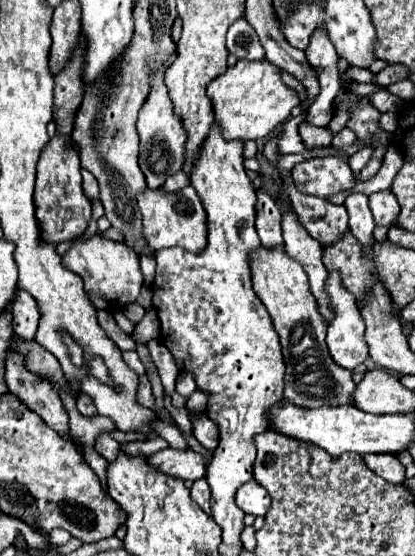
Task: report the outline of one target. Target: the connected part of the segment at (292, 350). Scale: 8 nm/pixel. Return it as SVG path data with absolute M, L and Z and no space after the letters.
M260 247L252 255L252 283L256 295L262 299L268 313L272 315L274 327L280 335L286 363L284 399L306 409L314 409L320 405L352 405L352 393L356 389L356 383L352 381L354 373L336 367L336 363L332 363L328 355L326 319L316 307L316 299L308 287L308 275L300 267L300 263L290 259L286 251Z

